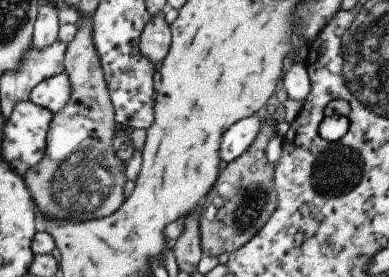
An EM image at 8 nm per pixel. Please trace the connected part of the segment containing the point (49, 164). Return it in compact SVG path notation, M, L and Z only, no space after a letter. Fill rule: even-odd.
M90 16L82 17L77 23L74 38L66 45L63 58L63 72L70 84L70 98L66 106L53 114L49 124L45 151L42 160L32 166L23 176L26 190L30 193L36 210L52 220L82 222L102 218L112 214L124 202L125 162L118 159L112 150L111 140L117 135L115 131L114 108L110 104L108 90L102 78L102 69L98 54L92 46L92 20Z

